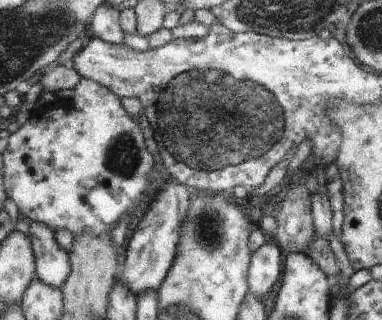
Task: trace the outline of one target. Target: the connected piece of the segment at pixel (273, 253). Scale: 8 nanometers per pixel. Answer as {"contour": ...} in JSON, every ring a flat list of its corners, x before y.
{"contour":[[265,242,262,246,254,248,249,266,247,285,257,299,263,299,269,289,281,274,282,255,284,254,279,244]]}

